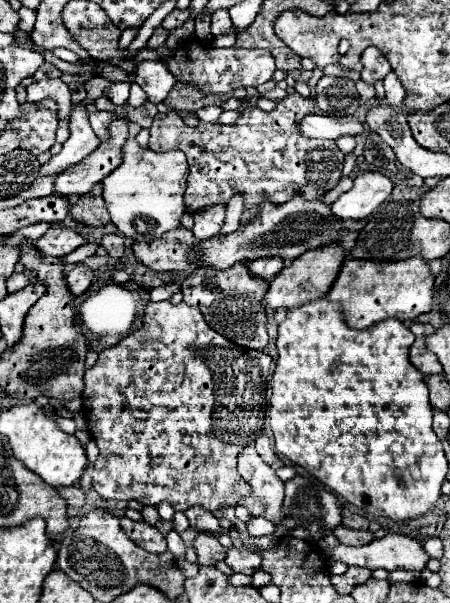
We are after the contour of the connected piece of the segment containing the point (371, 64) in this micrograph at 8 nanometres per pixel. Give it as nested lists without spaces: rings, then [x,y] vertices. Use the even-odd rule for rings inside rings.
[[[366,48],[362,52],[362,80],[368,84],[374,84],[376,80],[382,80],[392,68],[390,62],[384,58],[384,54],[378,48]]]

